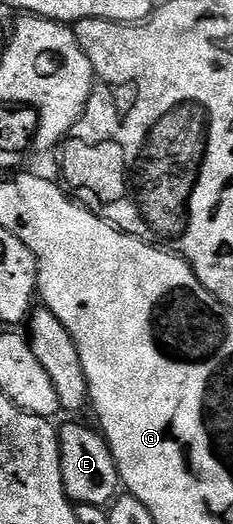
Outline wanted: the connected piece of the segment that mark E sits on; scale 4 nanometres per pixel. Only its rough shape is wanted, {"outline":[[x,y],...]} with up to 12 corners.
{"outline":[[93,425],[58,430],[66,496],[105,507],[120,490],[114,457]]}

